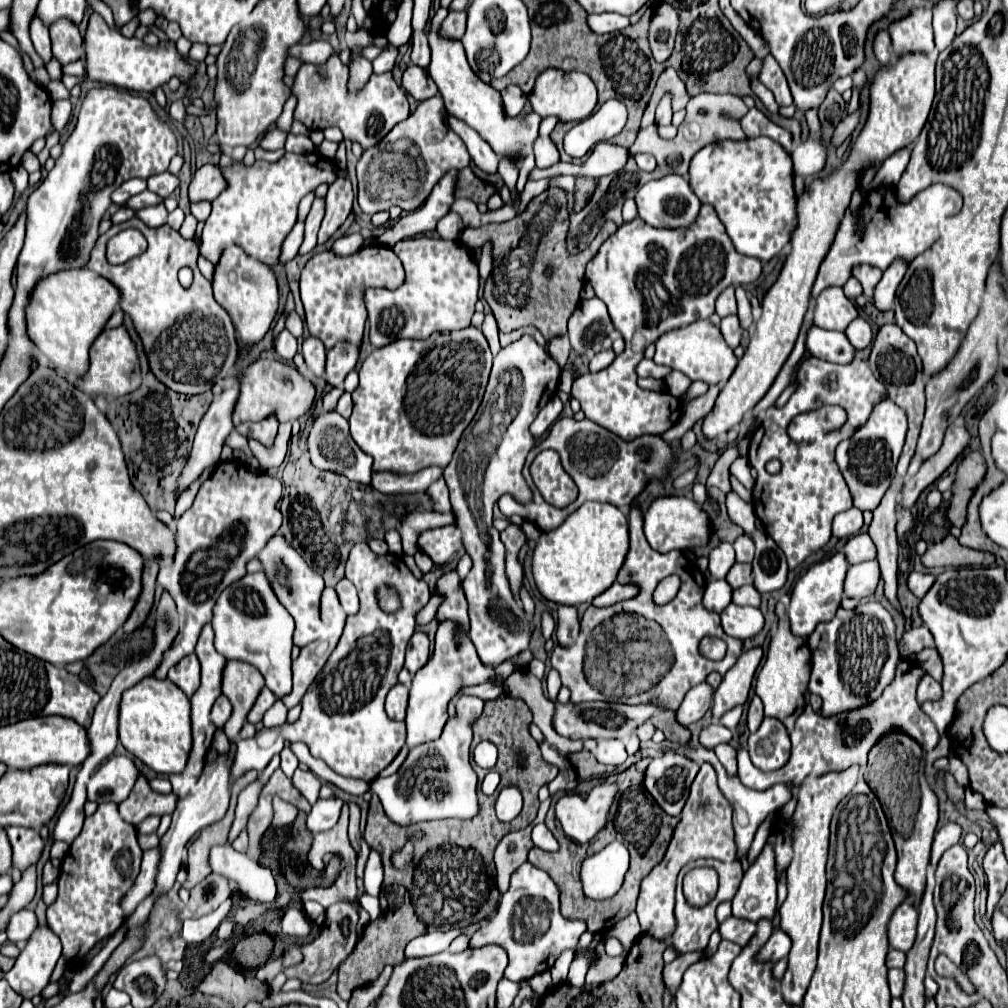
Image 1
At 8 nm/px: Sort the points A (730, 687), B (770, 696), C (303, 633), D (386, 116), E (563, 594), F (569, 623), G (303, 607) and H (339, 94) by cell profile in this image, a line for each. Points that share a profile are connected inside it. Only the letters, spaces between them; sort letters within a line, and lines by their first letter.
A
B
C G
D H
E
F

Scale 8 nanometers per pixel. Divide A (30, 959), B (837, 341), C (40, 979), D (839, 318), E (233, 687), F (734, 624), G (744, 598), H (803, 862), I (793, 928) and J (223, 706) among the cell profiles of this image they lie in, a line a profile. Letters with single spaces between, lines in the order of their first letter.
A C
B
D
E
F
G
H I
J

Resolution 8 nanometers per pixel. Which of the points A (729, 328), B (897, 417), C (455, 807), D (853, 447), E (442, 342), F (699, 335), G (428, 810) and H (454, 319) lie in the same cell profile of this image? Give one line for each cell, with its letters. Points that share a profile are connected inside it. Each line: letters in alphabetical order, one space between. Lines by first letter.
A
B D
C G
E
F
H

